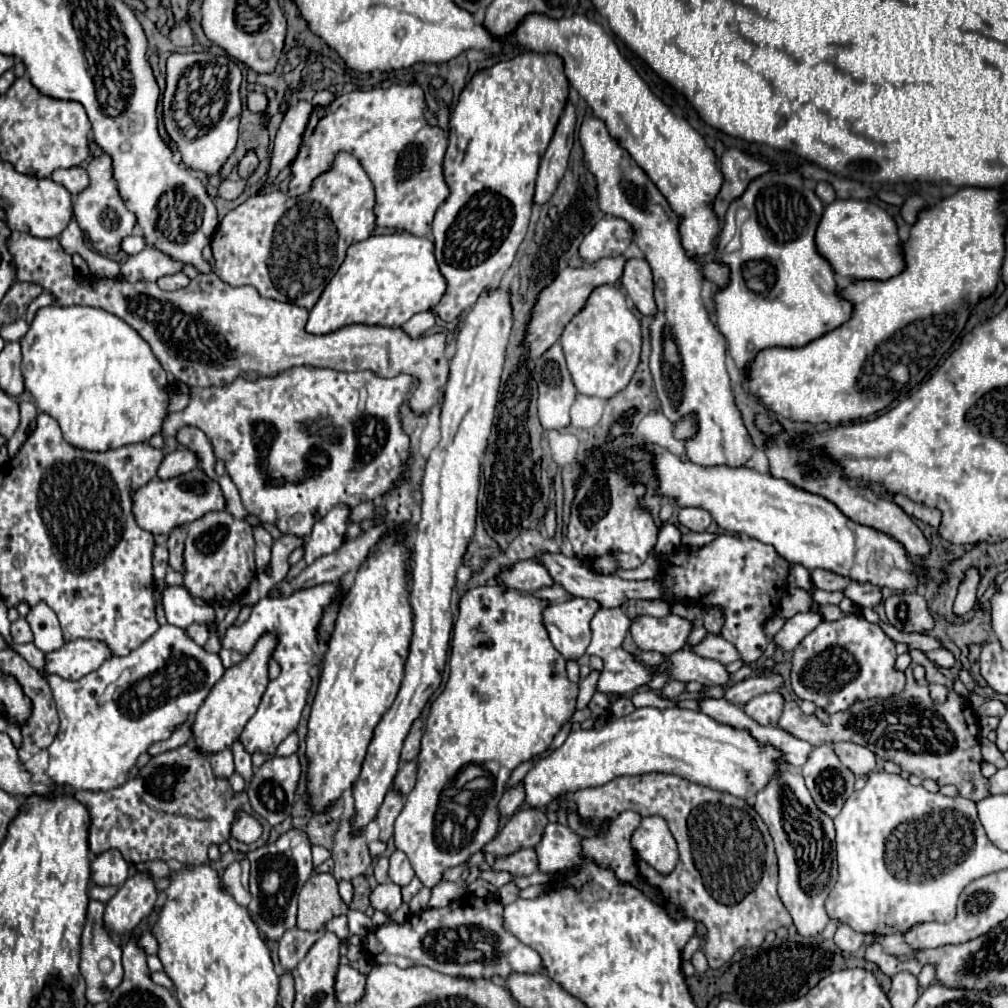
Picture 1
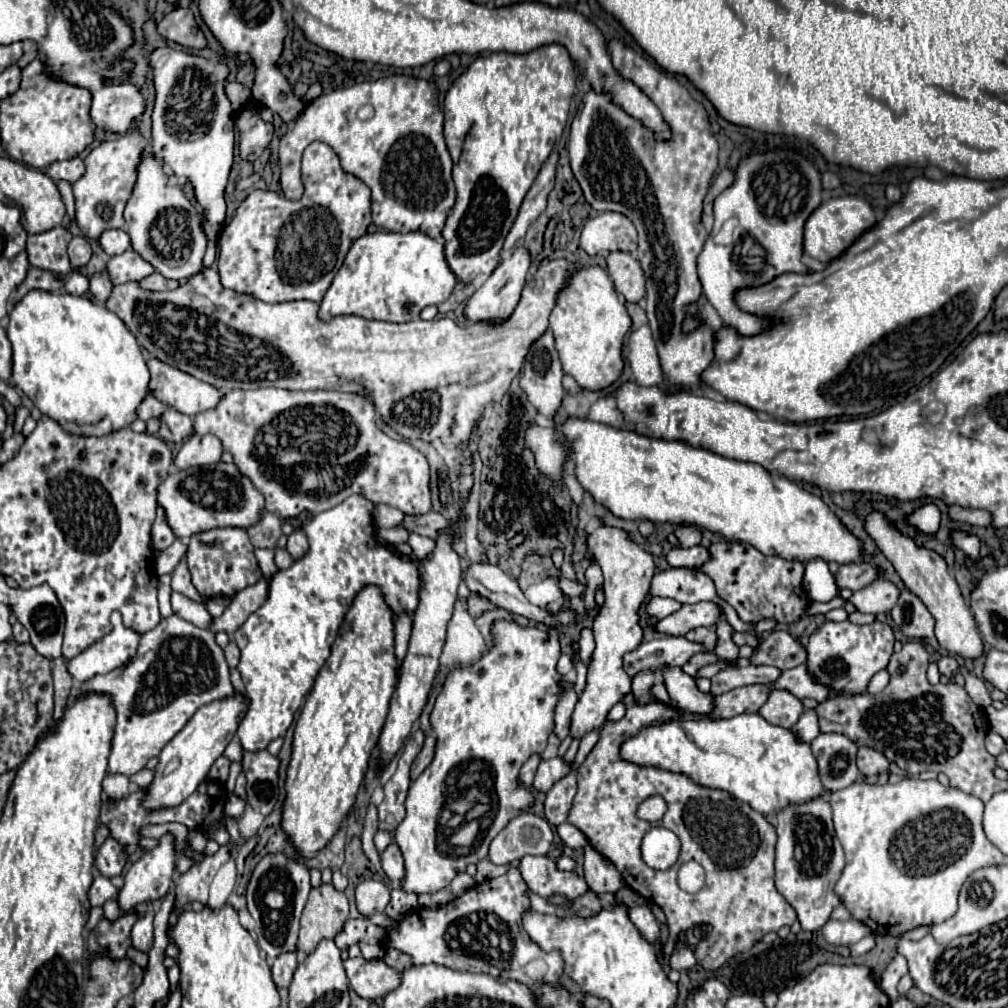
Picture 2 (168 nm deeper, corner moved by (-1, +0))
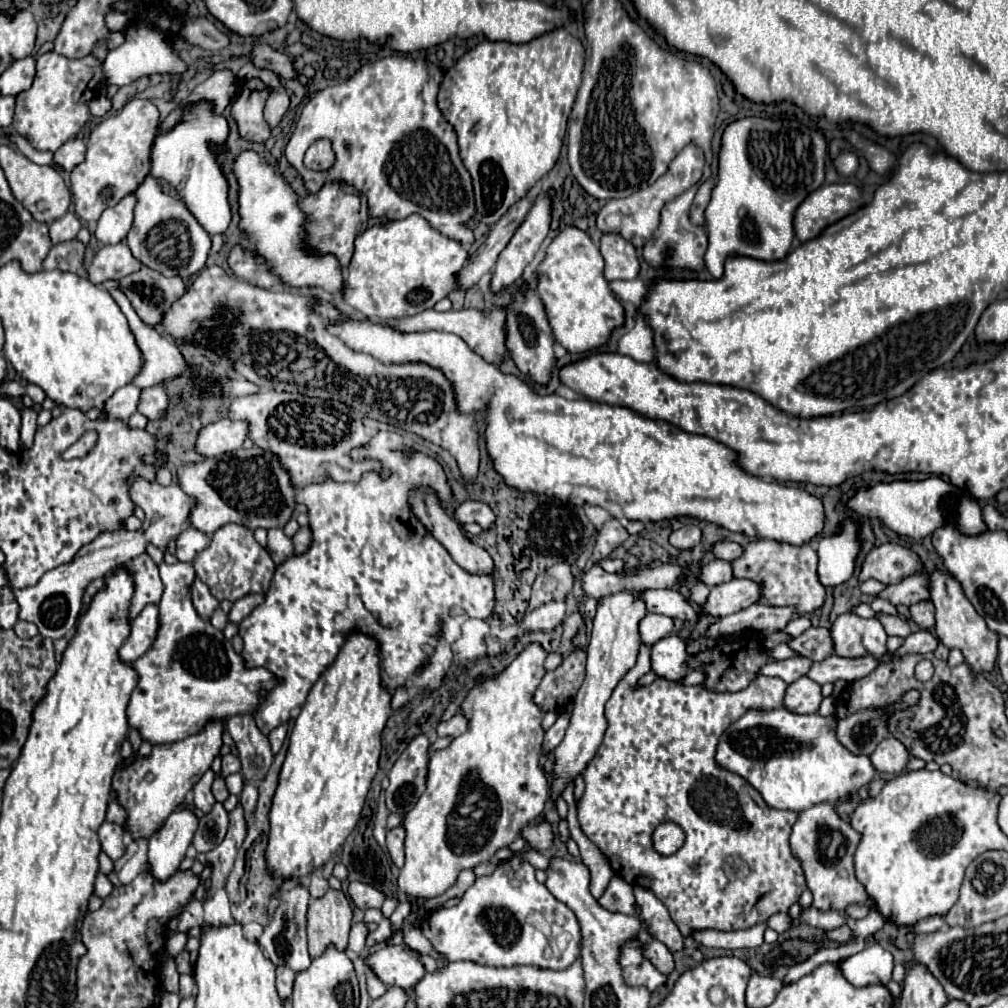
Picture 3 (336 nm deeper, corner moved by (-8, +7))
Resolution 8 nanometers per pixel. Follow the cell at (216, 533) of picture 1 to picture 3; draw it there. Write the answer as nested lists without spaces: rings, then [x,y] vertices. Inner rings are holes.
[[[233,523],[221,527],[211,537],[211,545],[195,557],[193,567],[197,577],[211,589],[213,597],[217,597],[219,601],[237,601],[249,593],[265,593],[275,573],[275,563],[271,555],[255,541],[253,531]]]

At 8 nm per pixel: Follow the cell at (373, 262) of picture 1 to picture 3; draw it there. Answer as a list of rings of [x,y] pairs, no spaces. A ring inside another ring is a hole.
[[[419,215],[373,225],[355,241],[353,259],[345,271],[343,301],[375,321],[417,315],[447,297],[465,261],[467,251],[463,245],[435,231]]]

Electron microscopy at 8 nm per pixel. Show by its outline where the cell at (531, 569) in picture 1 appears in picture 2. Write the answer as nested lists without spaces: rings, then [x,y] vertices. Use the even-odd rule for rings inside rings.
[[[554,578],[554,582],[556,582],[556,586],[566,594],[566,596],[580,596],[582,592],[584,592],[584,586],[582,584],[578,584],[578,582],[572,582],[572,580],[568,580],[568,578]]]

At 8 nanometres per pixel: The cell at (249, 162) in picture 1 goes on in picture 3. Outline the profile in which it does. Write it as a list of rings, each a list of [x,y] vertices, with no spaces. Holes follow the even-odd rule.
[[[249,79],[231,103],[231,117],[239,127],[239,135],[247,141],[263,143],[271,135],[271,129],[263,119],[267,95],[269,87],[261,79]]]

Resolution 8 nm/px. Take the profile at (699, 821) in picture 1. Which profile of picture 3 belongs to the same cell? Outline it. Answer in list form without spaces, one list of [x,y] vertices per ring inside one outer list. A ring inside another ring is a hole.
[[[641,643],[635,666],[633,669],[629,669],[629,673],[625,673],[625,677],[619,681],[619,685],[615,687],[611,699],[605,705],[605,717],[609,721],[609,727],[605,731],[601,747],[597,749],[597,755],[591,759],[591,763],[583,771],[585,793],[583,793],[581,801],[577,803],[581,829],[601,849],[601,853],[607,857],[609,865],[613,867],[613,871],[617,875],[621,875],[629,885],[637,885],[637,887],[653,891],[655,897],[663,901],[663,905],[671,913],[671,919],[677,923],[679,931],[685,937],[689,937],[691,931],[697,931],[697,929],[719,929],[719,931],[749,929],[749,927],[769,919],[771,915],[775,915],[779,911],[789,911],[791,903],[799,901],[803,889],[807,887],[805,877],[801,873],[801,863],[797,861],[797,857],[793,857],[793,851],[789,847],[791,827],[793,827],[793,823],[797,821],[799,815],[795,811],[781,811],[781,809],[773,809],[773,807],[765,805],[763,797],[743,777],[737,777],[737,773],[729,773],[729,769],[721,769],[721,765],[717,765],[715,751],[717,751],[717,741],[719,741],[721,733],[725,733],[725,729],[733,721],[737,721],[741,715],[745,715],[749,709],[779,709],[779,707],[783,707],[783,695],[785,695],[787,683],[781,681],[779,677],[759,675],[747,689],[737,691],[737,693],[717,693],[717,691],[707,691],[705,687],[695,687],[695,685],[685,687],[685,685],[677,685],[677,683],[667,681],[667,679],[655,679],[649,687],[637,687],[637,681],[651,670],[650,653],[649,645]],[[665,821],[677,823],[685,833],[683,847],[677,853],[667,855],[667,857],[653,851],[653,831],[655,831],[655,827],[659,827]]]

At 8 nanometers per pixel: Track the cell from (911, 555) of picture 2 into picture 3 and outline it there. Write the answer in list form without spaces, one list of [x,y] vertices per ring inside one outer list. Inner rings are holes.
[[[937,571],[931,575],[931,601],[937,609],[937,625],[935,633],[939,641],[947,649],[959,649],[965,657],[965,663],[973,673],[991,673],[997,661],[997,639],[999,635],[993,633],[987,625],[985,619],[973,609],[971,601],[965,597],[961,585],[947,573],[947,571]]]

